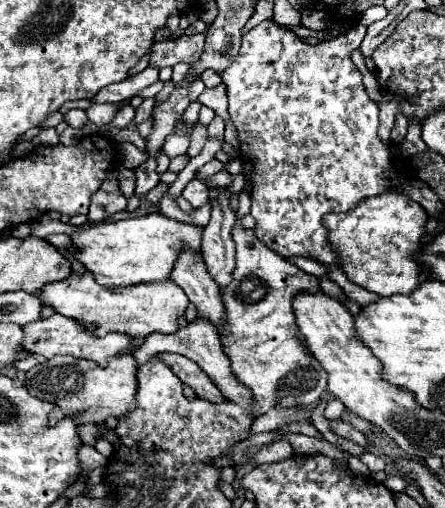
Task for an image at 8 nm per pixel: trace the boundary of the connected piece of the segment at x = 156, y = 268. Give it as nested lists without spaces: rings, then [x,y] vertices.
[[[157,212],[157,214],[149,214],[149,216],[141,216],[141,218],[127,218],[127,220],[119,220],[119,222],[93,224],[81,232],[75,232],[71,236],[71,240],[73,240],[73,246],[77,250],[77,258],[85,264],[85,268],[89,272],[95,274],[95,280],[99,284],[103,284],[103,286],[135,286],[141,282],[165,282],[165,280],[169,280],[171,270],[173,270],[179,254],[185,248],[201,252],[199,250],[201,234],[203,234],[203,226],[179,222],[179,220],[167,218],[165,214]]]

